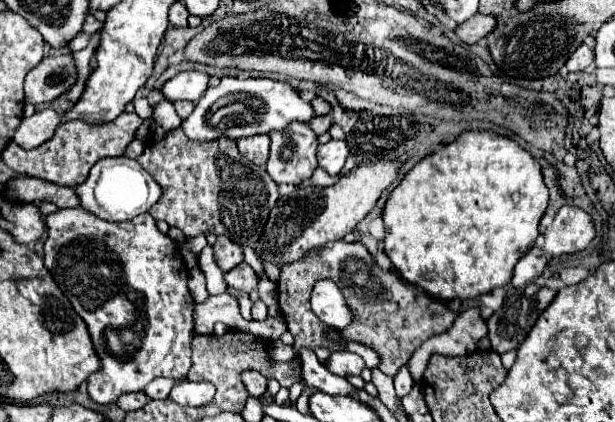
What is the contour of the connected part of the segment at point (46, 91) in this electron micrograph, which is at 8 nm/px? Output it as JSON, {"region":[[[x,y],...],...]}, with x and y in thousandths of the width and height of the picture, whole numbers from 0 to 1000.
{"region":[[[115,130],[73,135],[41,182],[41,239],[44,244],[80,244],[102,225],[125,182],[125,159]]]}

